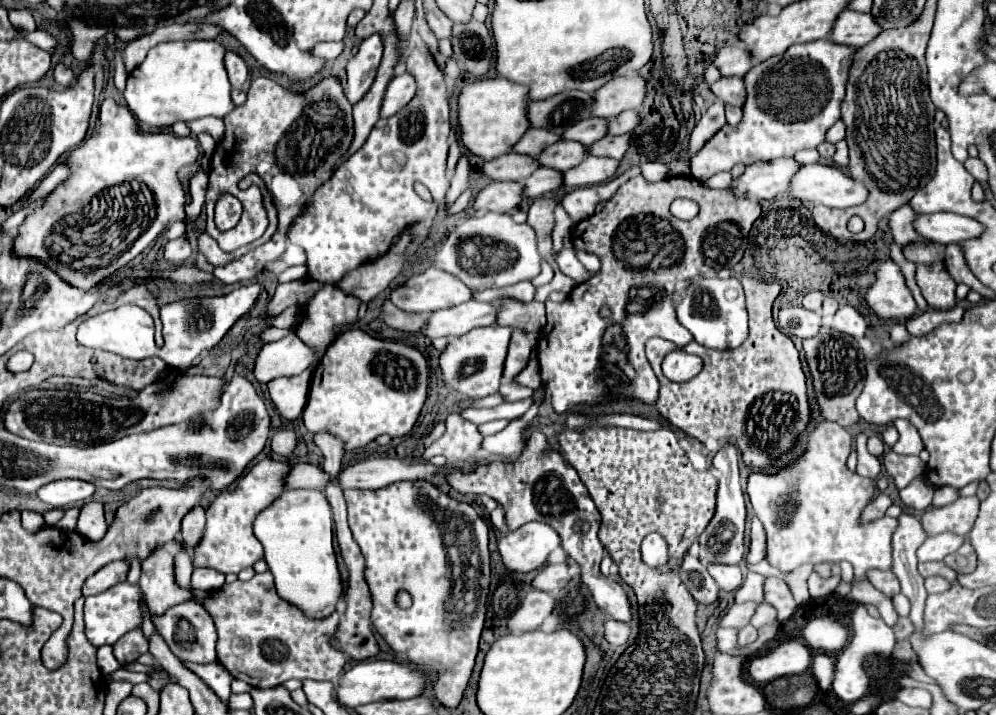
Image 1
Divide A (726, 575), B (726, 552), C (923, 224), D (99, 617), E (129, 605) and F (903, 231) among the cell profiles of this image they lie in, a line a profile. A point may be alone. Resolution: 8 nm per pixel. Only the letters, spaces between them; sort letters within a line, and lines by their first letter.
A
B
C
D E
F

